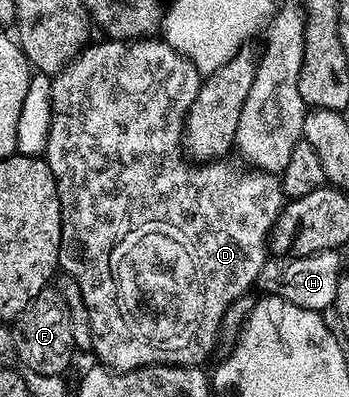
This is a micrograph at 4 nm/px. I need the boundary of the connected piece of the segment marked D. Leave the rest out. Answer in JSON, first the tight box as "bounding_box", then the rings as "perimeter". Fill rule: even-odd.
{"bounding_box":[44,36,284,372],"perimeter":[[[154,36],[137,40],[105,41],[95,41],[87,45],[82,53],[77,54],[52,78],[51,124],[47,132],[44,157],[46,163],[54,167],[54,179],[62,209],[62,239],[58,264],[63,275],[76,280],[84,296],[94,337],[92,354],[93,357],[98,357],[95,359],[101,365],[119,372],[138,370],[142,366],[197,366],[205,363],[204,360],[209,354],[215,353],[218,333],[228,308],[241,294],[251,293],[264,268],[268,247],[271,245],[271,234],[284,205],[282,180],[277,174],[269,174],[246,164],[233,166],[228,162],[230,160],[206,160],[201,164],[191,161],[184,149],[186,118],[204,81],[203,75],[198,73],[196,64],[192,64],[192,60],[176,52],[176,48],[172,48],[166,41]]]}

